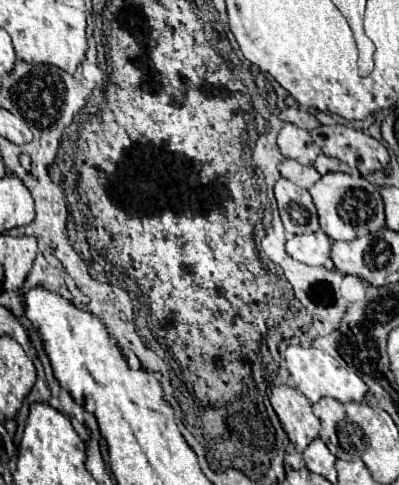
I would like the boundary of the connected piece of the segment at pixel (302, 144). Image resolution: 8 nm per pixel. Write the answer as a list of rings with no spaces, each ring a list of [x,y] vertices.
[[[285,124],[277,136],[277,146],[285,158],[297,160],[299,164],[313,164],[321,154],[321,148],[313,142],[311,134],[297,128],[295,124]]]

